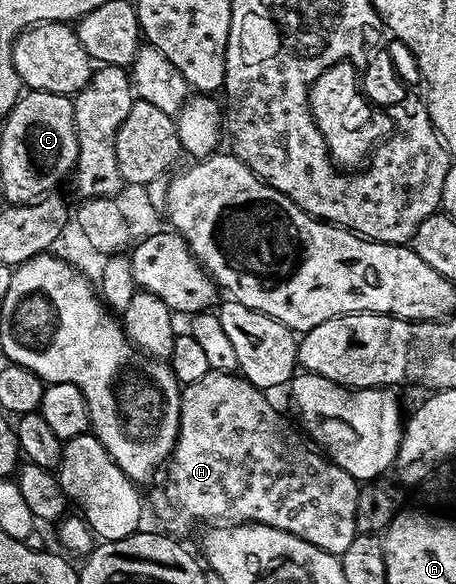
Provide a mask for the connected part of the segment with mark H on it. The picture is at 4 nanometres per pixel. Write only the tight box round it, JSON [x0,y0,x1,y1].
[148,369,360,555]

